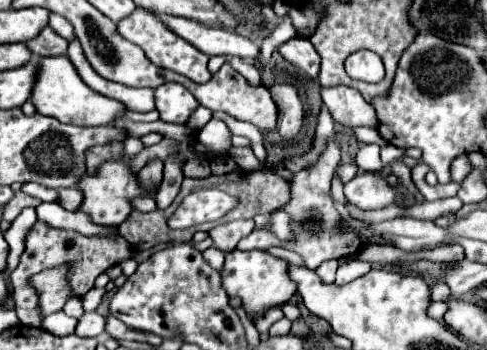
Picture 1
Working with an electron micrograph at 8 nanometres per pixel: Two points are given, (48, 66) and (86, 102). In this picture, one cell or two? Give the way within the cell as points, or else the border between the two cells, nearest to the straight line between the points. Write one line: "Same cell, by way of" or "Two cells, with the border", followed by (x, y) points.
Same cell, by way of (67, 82)

